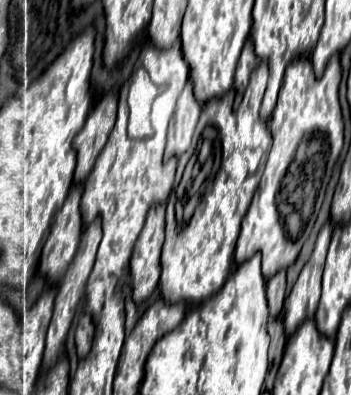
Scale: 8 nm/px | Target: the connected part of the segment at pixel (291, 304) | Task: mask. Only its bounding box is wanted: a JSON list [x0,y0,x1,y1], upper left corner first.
[284,221,332,335]

